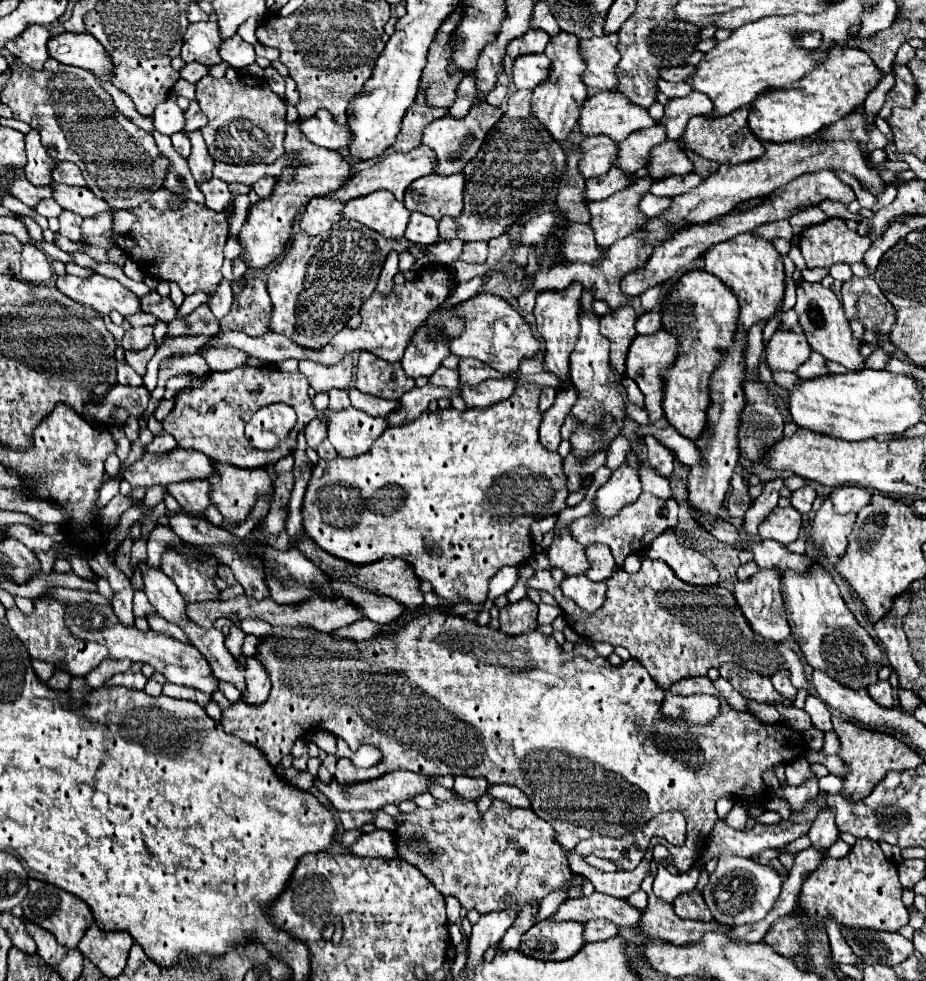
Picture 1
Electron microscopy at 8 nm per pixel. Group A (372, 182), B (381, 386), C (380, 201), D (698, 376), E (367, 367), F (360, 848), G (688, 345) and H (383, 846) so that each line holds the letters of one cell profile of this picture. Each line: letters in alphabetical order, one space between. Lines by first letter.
A
B E
C
D G
F H

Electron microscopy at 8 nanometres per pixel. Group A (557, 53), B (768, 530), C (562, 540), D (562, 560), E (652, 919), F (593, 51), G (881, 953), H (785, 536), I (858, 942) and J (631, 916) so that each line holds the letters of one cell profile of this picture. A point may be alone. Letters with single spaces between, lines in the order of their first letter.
A
B H
C D
E
F
G I
J

